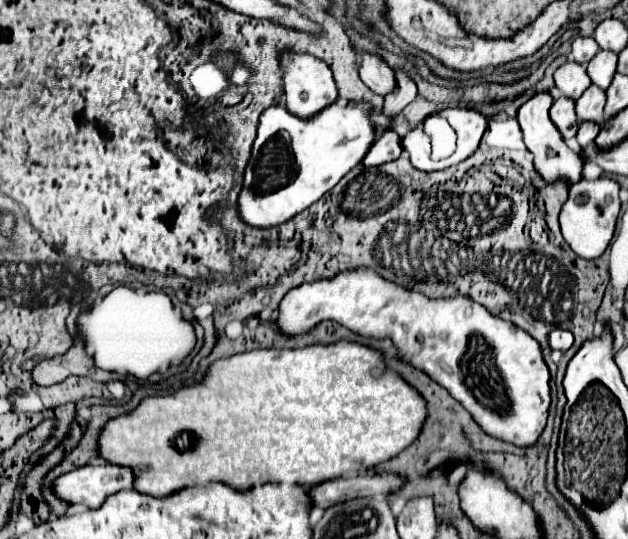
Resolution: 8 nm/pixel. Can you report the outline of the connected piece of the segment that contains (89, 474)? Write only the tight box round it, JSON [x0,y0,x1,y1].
[52,462,134,508]

